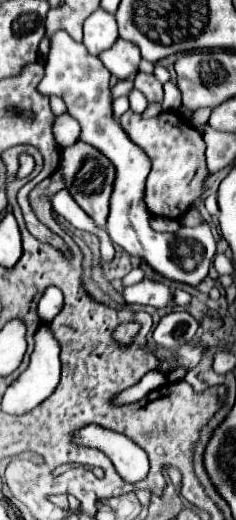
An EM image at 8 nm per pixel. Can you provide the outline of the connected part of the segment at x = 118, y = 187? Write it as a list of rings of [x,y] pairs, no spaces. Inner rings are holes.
[[[57,32],[51,42],[51,50],[45,64],[45,78],[39,84],[39,90],[47,96],[57,94],[65,100],[67,112],[79,122],[79,138],[103,152],[117,170],[115,186],[111,194],[111,212],[107,220],[109,236],[129,254],[135,254],[151,264],[153,270],[165,278],[197,286],[211,266],[215,254],[215,238],[211,234],[209,222],[201,222],[193,228],[183,228],[175,234],[159,234],[149,226],[149,210],[143,202],[145,180],[151,170],[149,156],[125,134],[121,124],[113,118],[113,96],[109,86],[111,74],[105,70],[101,60],[85,50],[83,44],[73,42],[69,34]]]

